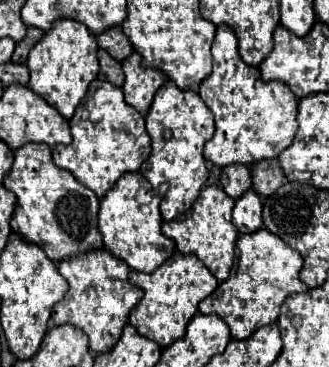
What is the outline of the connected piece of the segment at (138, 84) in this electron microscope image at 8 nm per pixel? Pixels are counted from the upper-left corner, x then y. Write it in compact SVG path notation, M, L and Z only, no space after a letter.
M136 51L122 61L122 69L126 75L122 91L126 95L126 103L132 105L138 113L146 115L154 99L154 93L166 83L166 75L158 69L142 67L140 61L142 59Z

